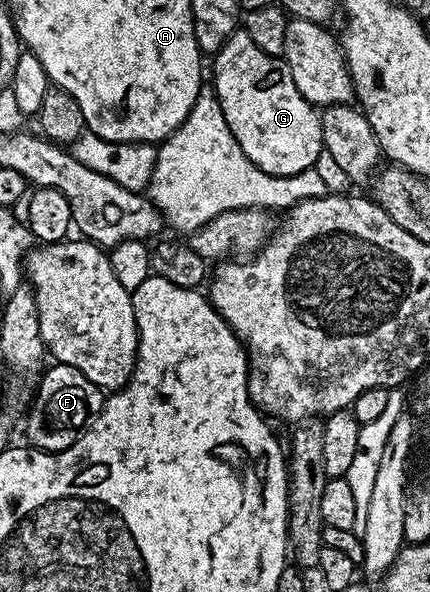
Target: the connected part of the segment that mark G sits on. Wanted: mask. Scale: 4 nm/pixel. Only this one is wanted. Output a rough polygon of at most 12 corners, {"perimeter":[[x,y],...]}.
{"perimeter":[[243,28],[212,55],[239,148],[259,169],[314,169],[321,115]]}

